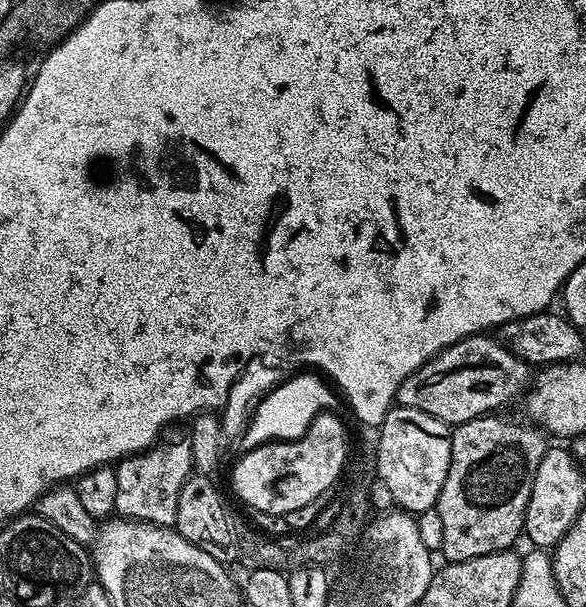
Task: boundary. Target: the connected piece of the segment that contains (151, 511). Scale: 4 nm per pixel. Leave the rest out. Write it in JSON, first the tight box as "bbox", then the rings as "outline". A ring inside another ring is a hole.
{"bbox":[115,428,193,527],"outline":[[[167,428],[159,435],[154,446],[142,454],[123,458],[115,466],[117,476],[117,504],[115,514],[132,522],[148,522],[154,526],[174,527],[177,520],[177,500],[185,480],[193,473],[191,439],[179,428]]]}

